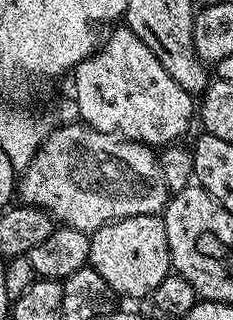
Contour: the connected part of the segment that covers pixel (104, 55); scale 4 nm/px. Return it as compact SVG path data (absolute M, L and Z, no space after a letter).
M117 27L112 29L114 32L106 40L104 37L97 51L77 65L72 73L73 91L71 92L78 102L79 117L95 130L120 134L124 139L135 140L139 144L148 144L154 150L176 145L180 141L177 139L188 130L189 123L192 120L194 123L194 97L187 90L183 90L179 82L171 78L171 74L167 74L163 62L159 62L159 58L143 42L143 38L136 36L130 28Z

